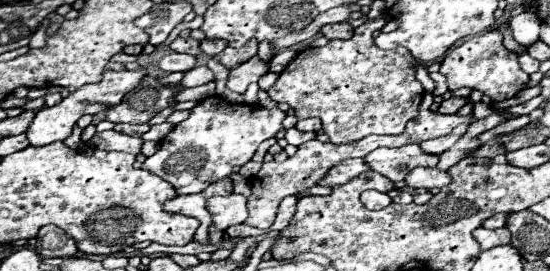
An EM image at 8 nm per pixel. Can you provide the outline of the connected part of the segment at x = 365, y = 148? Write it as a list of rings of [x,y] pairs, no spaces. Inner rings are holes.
[[[369,135],[369,137],[365,137],[365,139],[357,141],[357,143],[351,143],[351,145],[333,145],[333,143],[313,139],[313,141],[307,141],[307,143],[299,145],[297,153],[293,157],[287,157],[287,161],[283,161],[283,163],[275,163],[275,161],[263,163],[261,171],[251,179],[253,193],[251,193],[251,197],[247,201],[247,209],[249,209],[247,223],[251,227],[269,231],[273,221],[275,221],[277,207],[283,201],[283,197],[313,187],[337,161],[347,159],[347,157],[365,157],[373,149],[377,149],[377,135]]]

